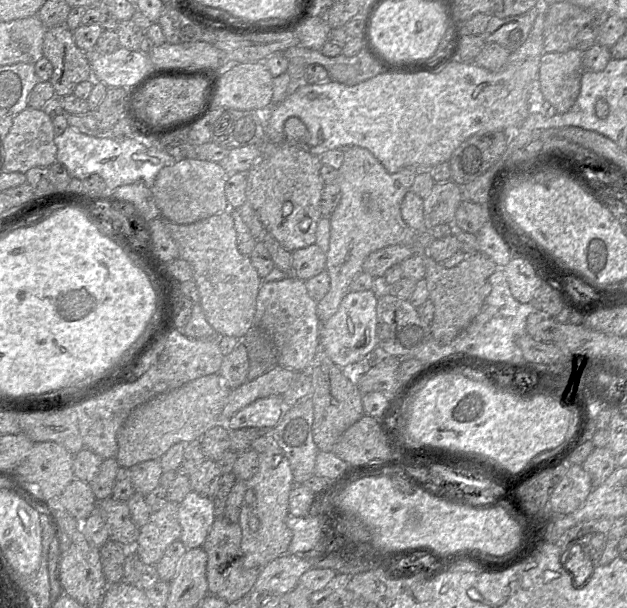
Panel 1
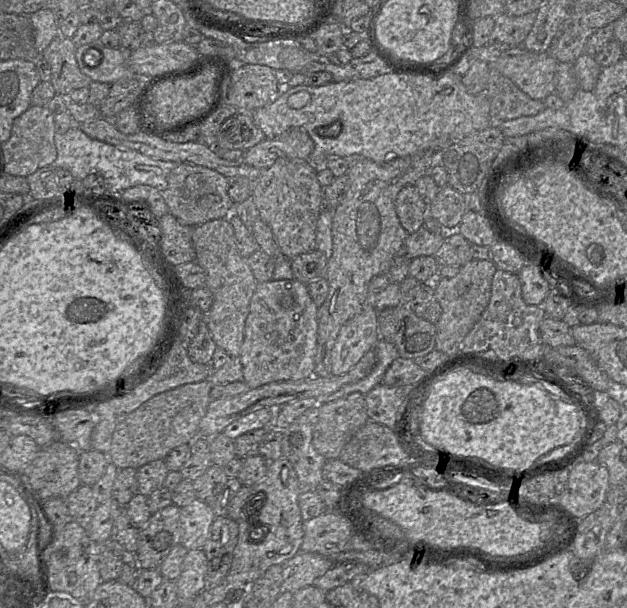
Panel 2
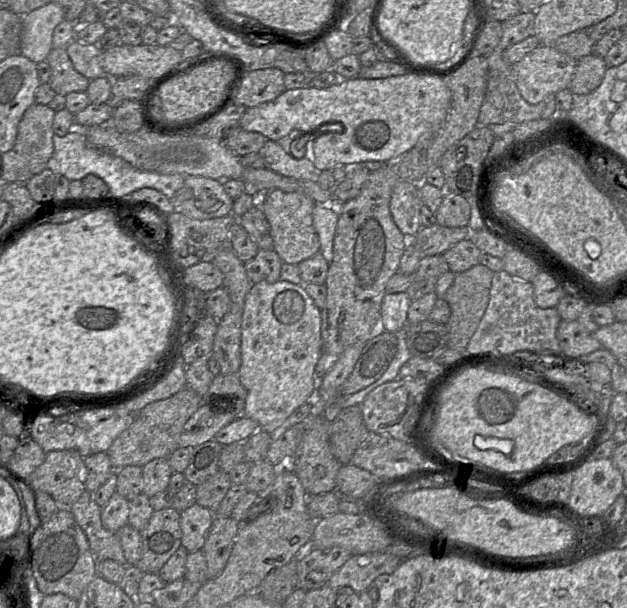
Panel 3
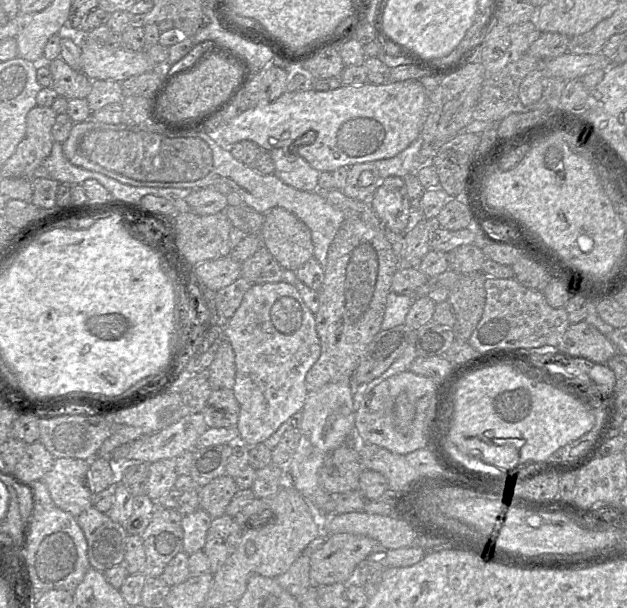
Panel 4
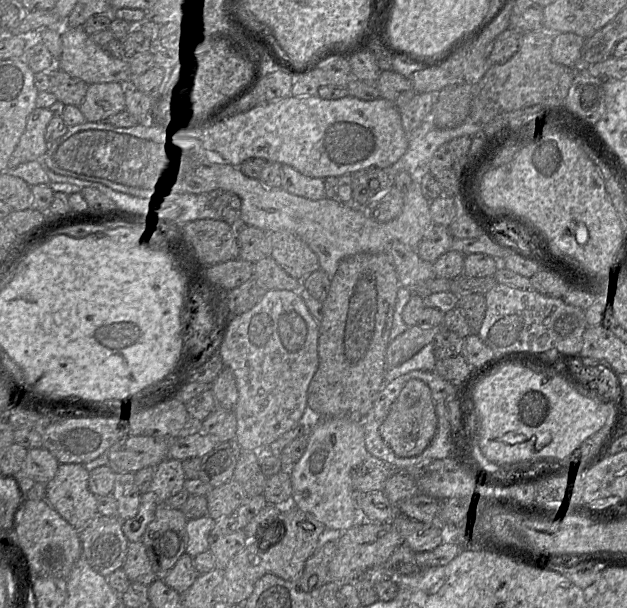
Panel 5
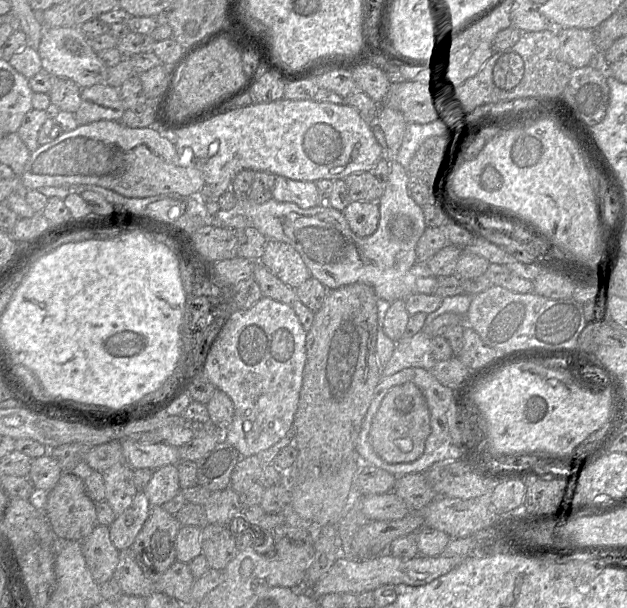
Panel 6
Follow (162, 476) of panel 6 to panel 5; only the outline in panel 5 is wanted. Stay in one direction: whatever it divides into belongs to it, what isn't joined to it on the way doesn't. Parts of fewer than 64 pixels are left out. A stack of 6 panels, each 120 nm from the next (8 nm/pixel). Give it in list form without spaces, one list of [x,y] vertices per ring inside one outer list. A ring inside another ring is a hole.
[[[166,458],[155,467],[149,490],[161,503],[180,492],[184,488],[185,479],[182,461]]]

